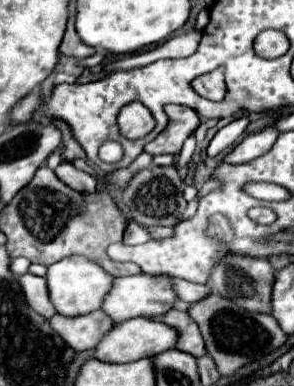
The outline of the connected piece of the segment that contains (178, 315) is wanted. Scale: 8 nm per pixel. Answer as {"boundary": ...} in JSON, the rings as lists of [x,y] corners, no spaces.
{"boundary":[[[173,309],[173,311],[169,311],[169,315],[161,317],[159,321],[169,323],[169,325],[177,327],[177,331],[181,331],[181,339],[177,341],[177,349],[179,349],[179,351],[191,353],[193,357],[207,355],[199,327],[197,327],[197,323],[195,323],[185,311],[177,311],[177,309]]]}

